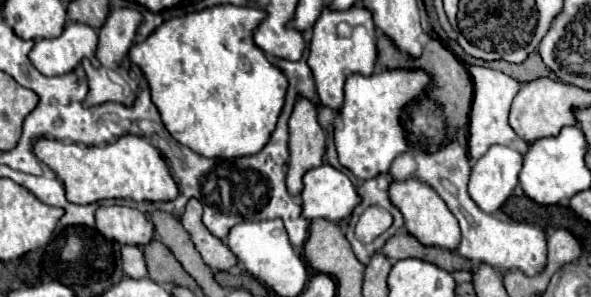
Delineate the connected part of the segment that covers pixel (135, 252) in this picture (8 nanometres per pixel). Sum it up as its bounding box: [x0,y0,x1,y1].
[122,246,148,278]

